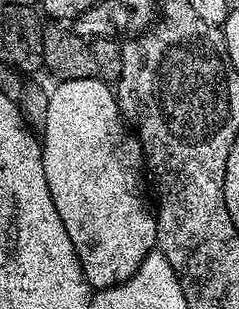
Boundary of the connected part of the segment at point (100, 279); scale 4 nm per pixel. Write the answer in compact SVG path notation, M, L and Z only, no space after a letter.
M69 78L57 81L56 87L51 87L46 108L46 124L42 131L42 149L44 151L44 171L46 172L46 184L50 188L50 196L58 216L62 216L62 224L66 228L66 236L70 236L70 244L74 244L74 252L80 261L80 267L84 273L84 279L89 287L96 290L105 290L108 286L117 286L124 282L142 264L146 255L153 253L156 246L156 215L153 207L144 199L144 182L146 186L146 174L144 161L144 149L140 146L140 140L126 125L124 115L120 113L120 106L116 103L113 87L103 78L83 78L82 80L70 80Z

